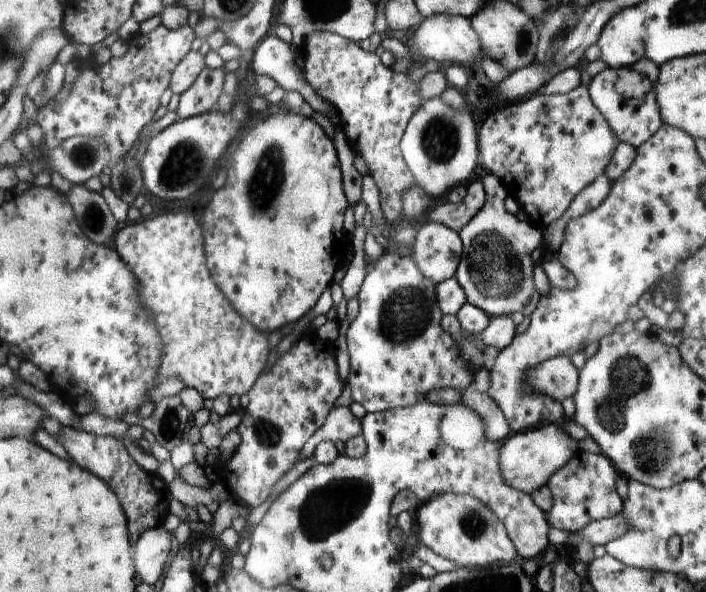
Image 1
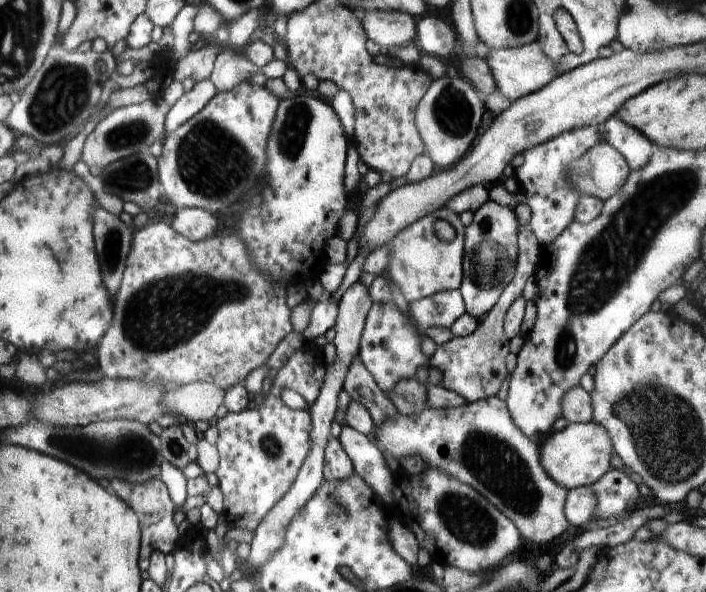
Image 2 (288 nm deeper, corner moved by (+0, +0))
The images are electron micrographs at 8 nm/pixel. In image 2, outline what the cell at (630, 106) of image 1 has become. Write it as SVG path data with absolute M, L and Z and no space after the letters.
M609 116L603 128L605 144L613 146L625 158L631 172L643 168L653 156L653 152L657 152L657 148L653 146L653 142L649 142L649 138L645 138L645 134L625 124L619 116Z

